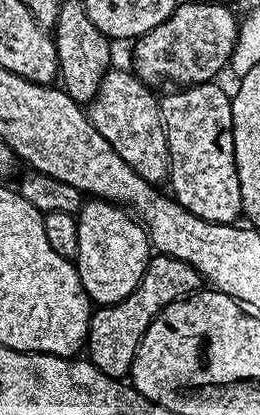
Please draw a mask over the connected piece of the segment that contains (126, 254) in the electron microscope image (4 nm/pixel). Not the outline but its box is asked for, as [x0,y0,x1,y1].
[75,198,151,305]

